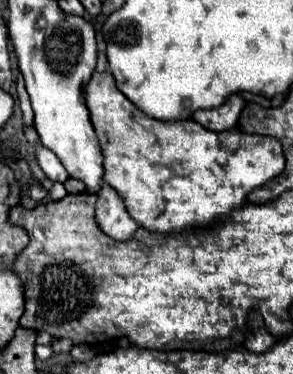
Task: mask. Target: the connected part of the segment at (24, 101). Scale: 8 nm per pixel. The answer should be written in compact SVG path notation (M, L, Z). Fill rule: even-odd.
M20 72L16 78L16 91L17 91L19 106L22 111L22 115L23 115L23 125L32 126L33 119L34 119L34 113L31 107L29 95L25 89L23 77Z

